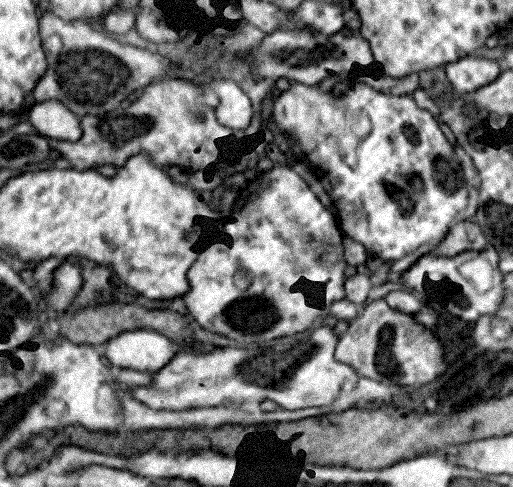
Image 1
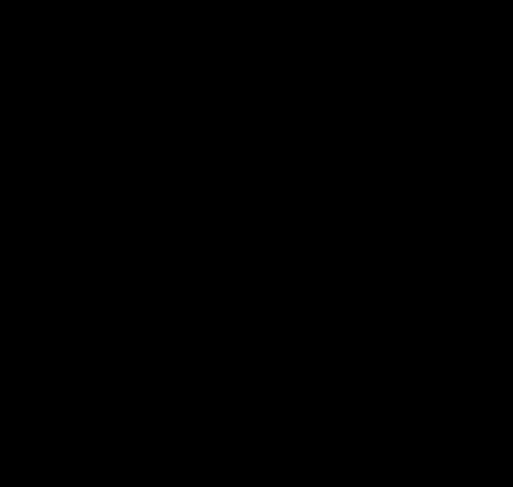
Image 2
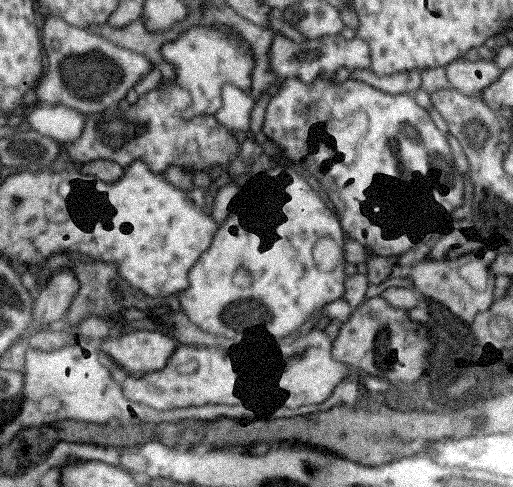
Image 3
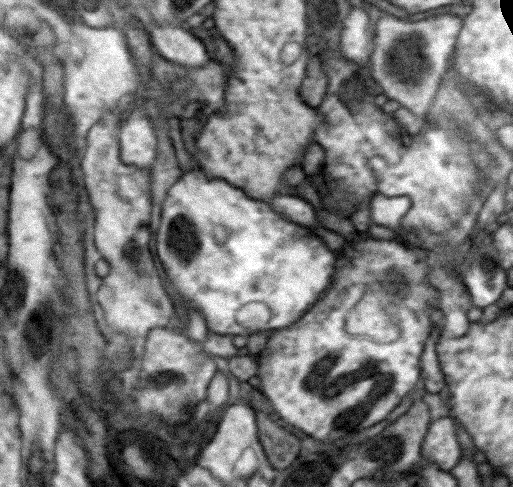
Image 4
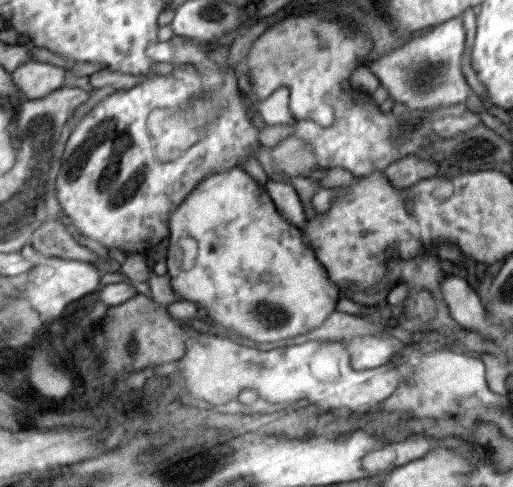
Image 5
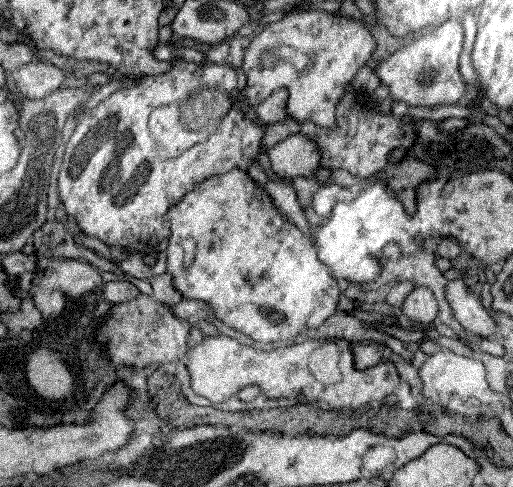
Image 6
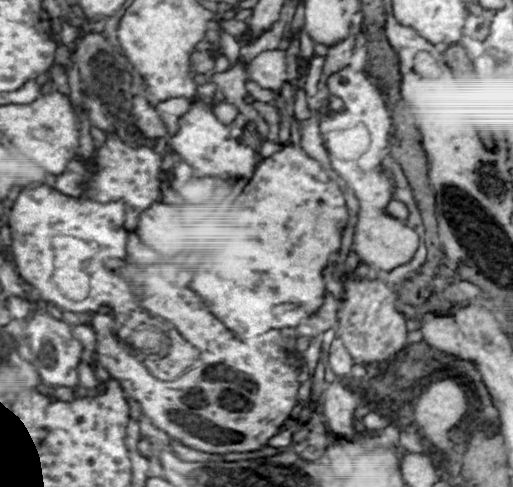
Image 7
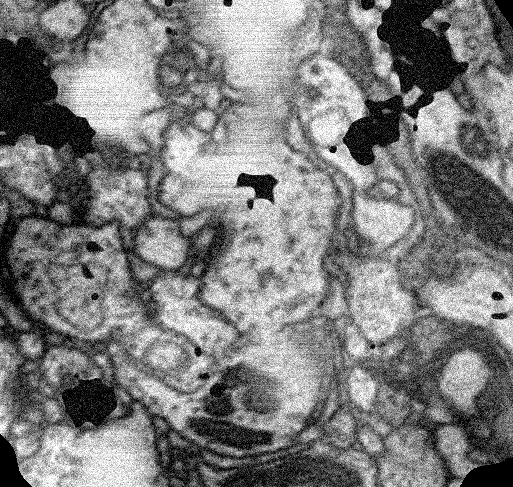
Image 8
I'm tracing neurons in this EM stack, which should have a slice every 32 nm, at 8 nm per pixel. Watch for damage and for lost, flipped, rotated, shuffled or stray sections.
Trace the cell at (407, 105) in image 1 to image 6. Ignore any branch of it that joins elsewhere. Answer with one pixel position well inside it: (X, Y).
(112, 181)

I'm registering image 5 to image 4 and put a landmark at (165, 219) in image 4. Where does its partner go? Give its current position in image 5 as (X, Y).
(290, 331)

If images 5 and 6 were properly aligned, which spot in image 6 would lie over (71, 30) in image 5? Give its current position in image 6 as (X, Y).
(71, 30)

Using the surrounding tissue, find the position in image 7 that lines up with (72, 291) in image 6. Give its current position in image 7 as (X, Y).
(354, 407)

